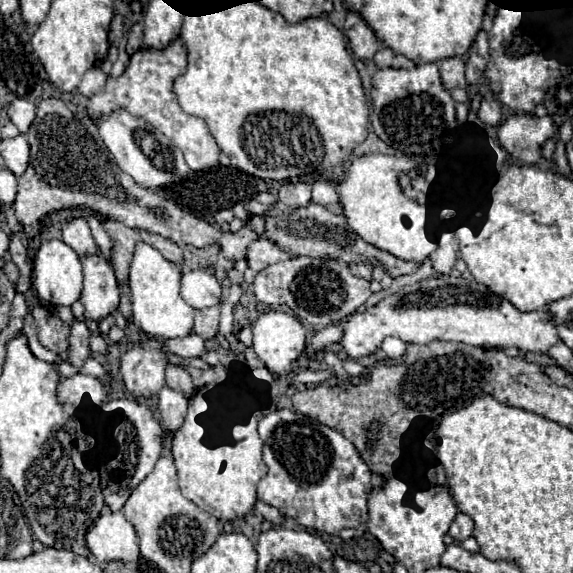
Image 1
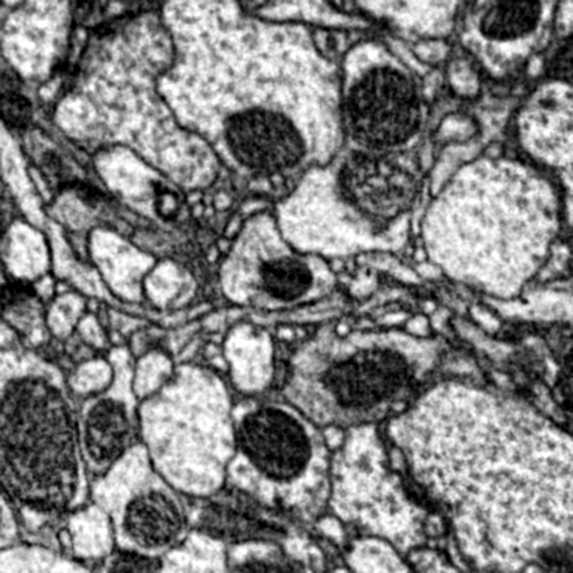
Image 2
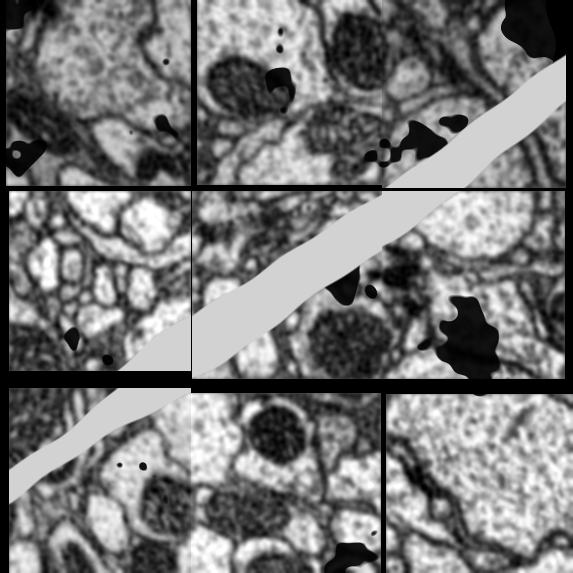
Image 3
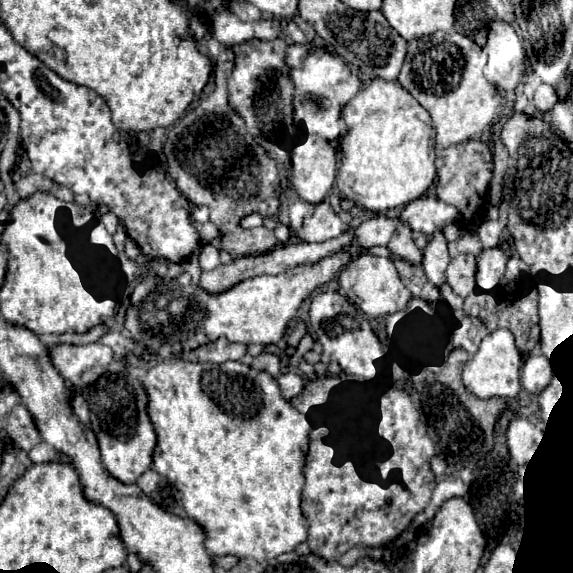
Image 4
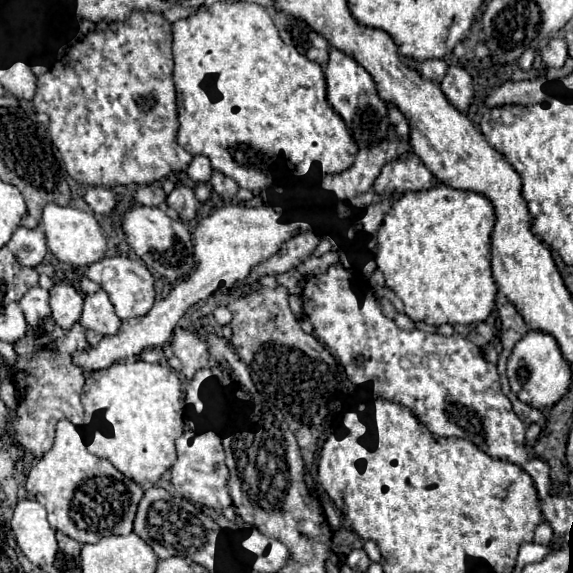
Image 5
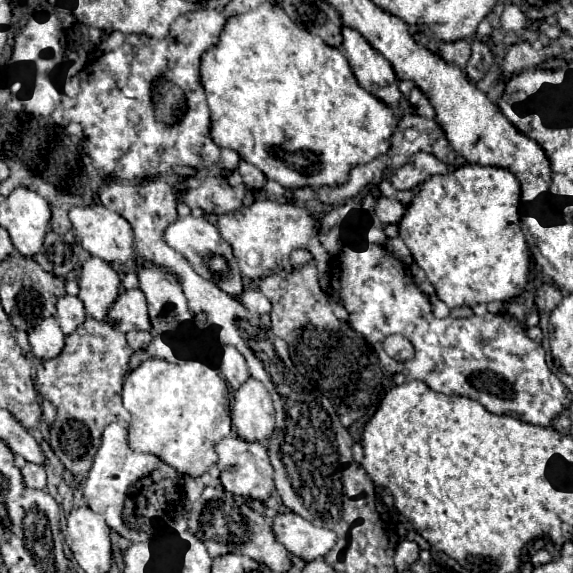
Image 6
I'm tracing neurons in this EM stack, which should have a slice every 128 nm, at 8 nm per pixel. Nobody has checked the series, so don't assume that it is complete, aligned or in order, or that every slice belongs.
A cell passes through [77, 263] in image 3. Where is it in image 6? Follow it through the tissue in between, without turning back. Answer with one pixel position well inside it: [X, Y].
[70, 313]

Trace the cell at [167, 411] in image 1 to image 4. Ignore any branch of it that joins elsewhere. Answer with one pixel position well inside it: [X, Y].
[401, 246]

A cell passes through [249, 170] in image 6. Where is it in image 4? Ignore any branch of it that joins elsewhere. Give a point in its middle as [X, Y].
[268, 362]

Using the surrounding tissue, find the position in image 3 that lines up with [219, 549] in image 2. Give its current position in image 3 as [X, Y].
[231, 541]

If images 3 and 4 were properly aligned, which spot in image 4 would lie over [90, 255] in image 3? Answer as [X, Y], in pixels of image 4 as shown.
[439, 270]

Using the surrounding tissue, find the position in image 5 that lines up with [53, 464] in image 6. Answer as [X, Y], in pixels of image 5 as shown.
[3, 454]

